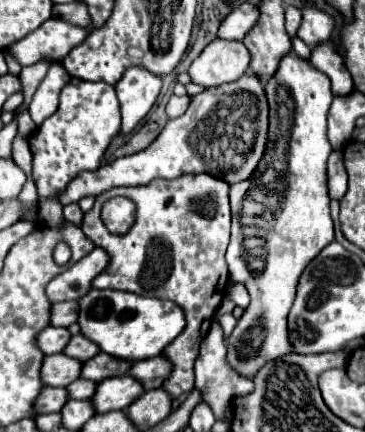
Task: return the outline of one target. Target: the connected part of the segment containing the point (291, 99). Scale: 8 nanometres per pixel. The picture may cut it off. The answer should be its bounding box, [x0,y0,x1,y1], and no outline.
[227,55,333,379]

